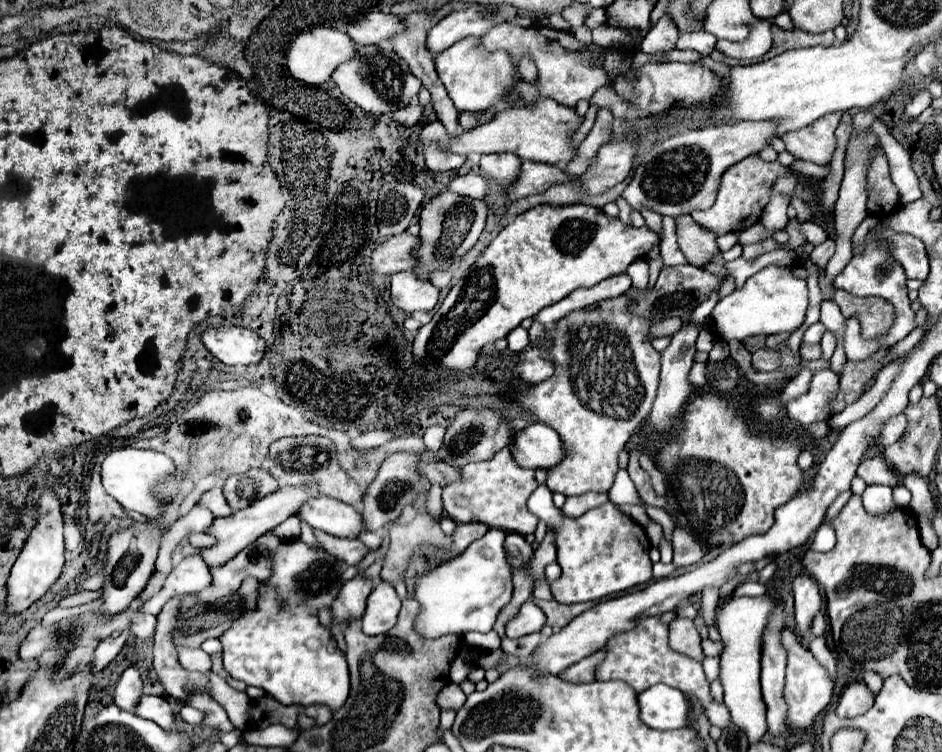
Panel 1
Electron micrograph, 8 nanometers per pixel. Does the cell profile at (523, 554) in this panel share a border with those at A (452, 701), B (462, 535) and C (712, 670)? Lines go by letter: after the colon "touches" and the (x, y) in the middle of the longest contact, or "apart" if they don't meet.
A: apart
B: apart
C: apart

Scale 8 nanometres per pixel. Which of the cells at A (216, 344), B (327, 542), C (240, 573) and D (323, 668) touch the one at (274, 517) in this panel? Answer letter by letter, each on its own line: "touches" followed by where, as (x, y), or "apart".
A: apart
B: apart
C: touches (234, 556)
D: touches (264, 533)

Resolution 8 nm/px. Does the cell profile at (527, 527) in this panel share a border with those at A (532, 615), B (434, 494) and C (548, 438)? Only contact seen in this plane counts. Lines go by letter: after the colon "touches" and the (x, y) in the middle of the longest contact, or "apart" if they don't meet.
A: apart
B: touches (441, 501)
C: touches (516, 462)

